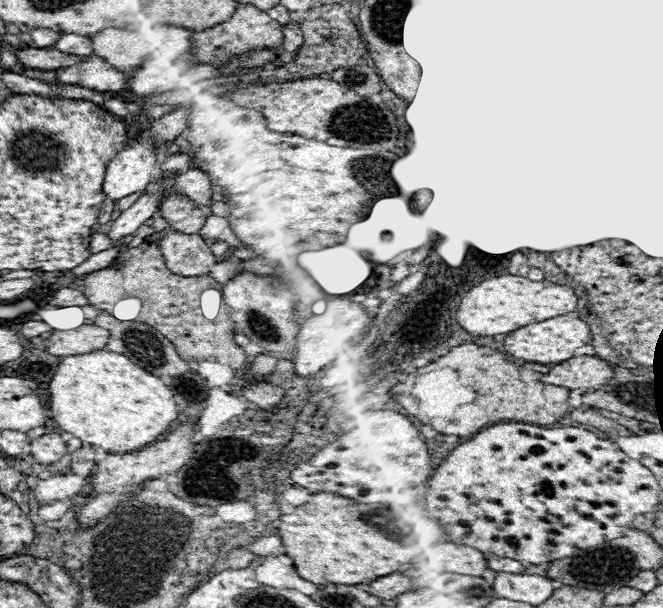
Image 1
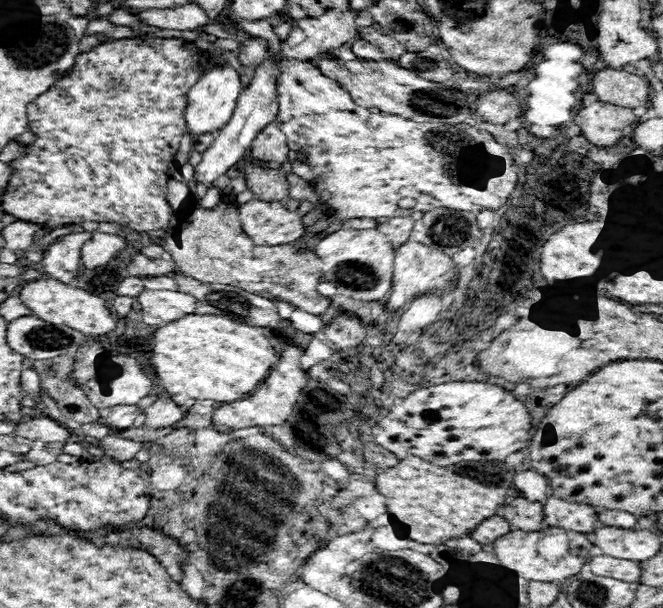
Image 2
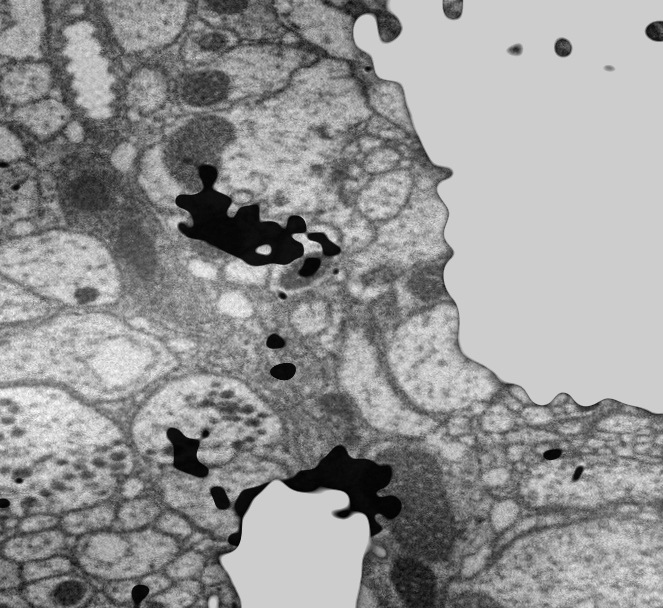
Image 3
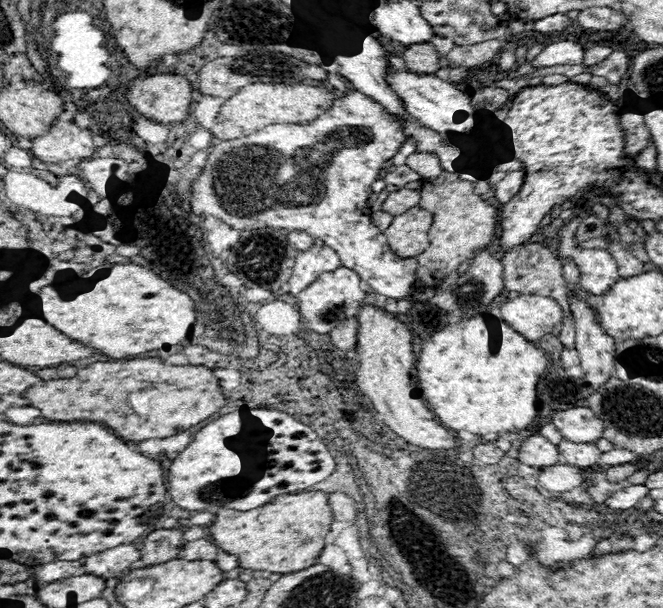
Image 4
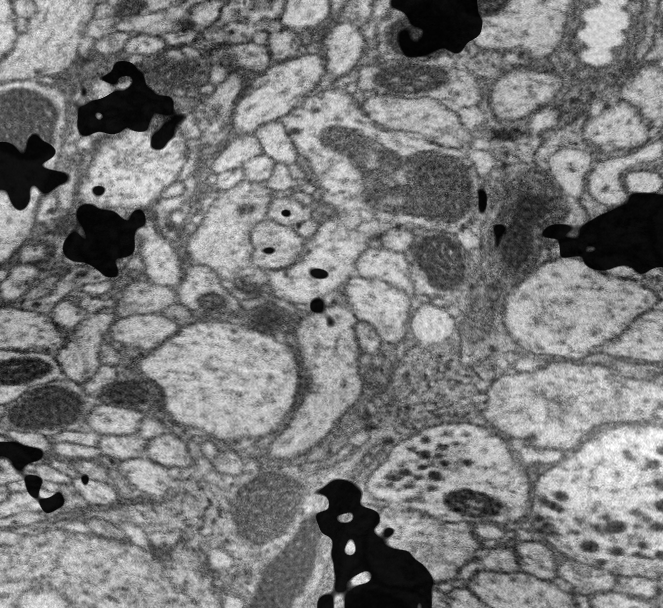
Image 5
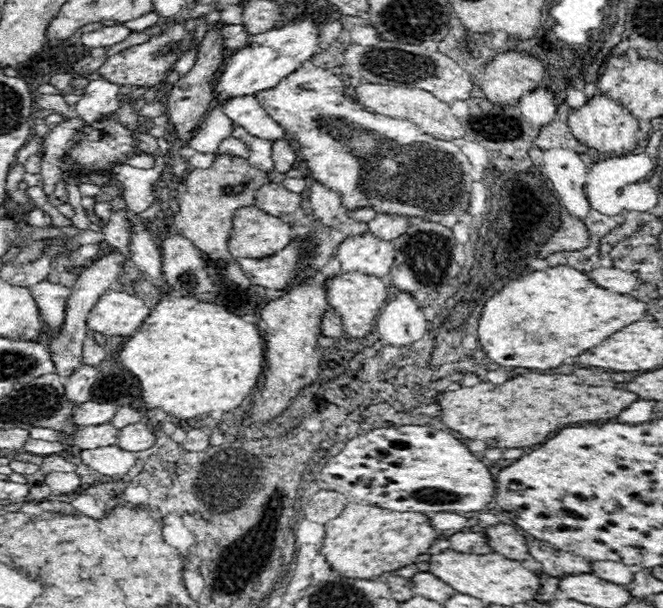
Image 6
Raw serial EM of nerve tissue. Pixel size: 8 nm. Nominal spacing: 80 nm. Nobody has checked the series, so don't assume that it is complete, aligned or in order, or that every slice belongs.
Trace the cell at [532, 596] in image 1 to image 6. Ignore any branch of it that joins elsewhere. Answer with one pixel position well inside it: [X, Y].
[591, 589]

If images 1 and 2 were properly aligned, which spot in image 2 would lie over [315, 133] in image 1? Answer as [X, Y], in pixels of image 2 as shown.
[393, 113]

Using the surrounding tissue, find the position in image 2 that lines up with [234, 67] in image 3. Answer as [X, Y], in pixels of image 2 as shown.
[404, 85]

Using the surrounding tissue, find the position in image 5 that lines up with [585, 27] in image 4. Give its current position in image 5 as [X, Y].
[119, 54]

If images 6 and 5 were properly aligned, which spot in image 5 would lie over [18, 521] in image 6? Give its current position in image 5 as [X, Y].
[63, 534]

